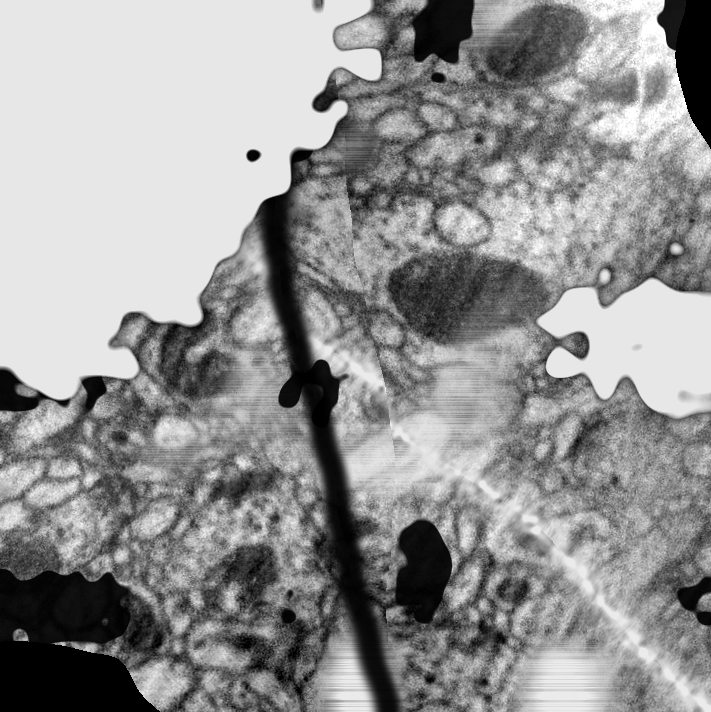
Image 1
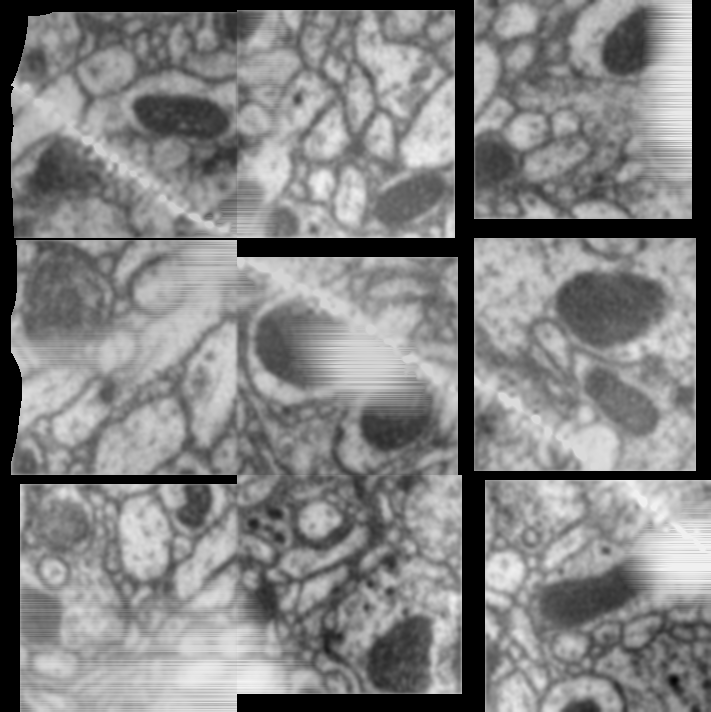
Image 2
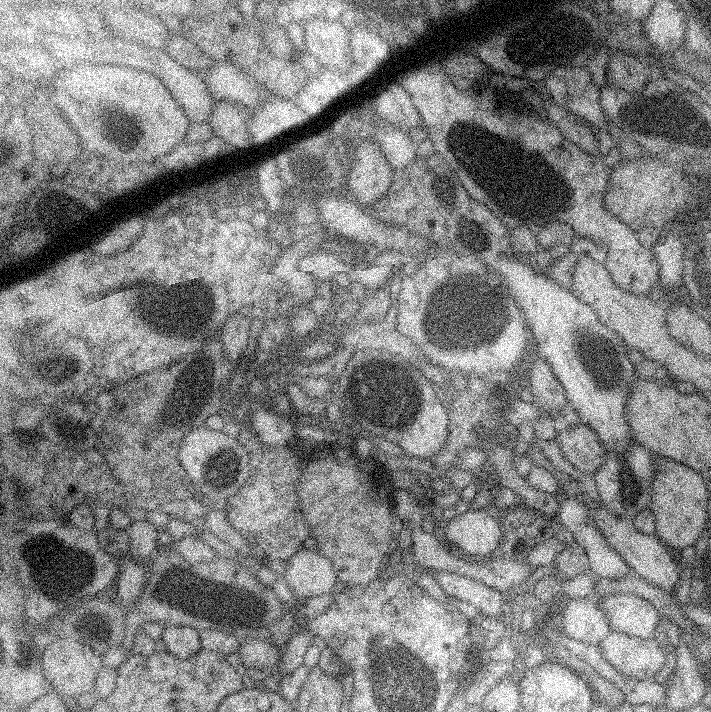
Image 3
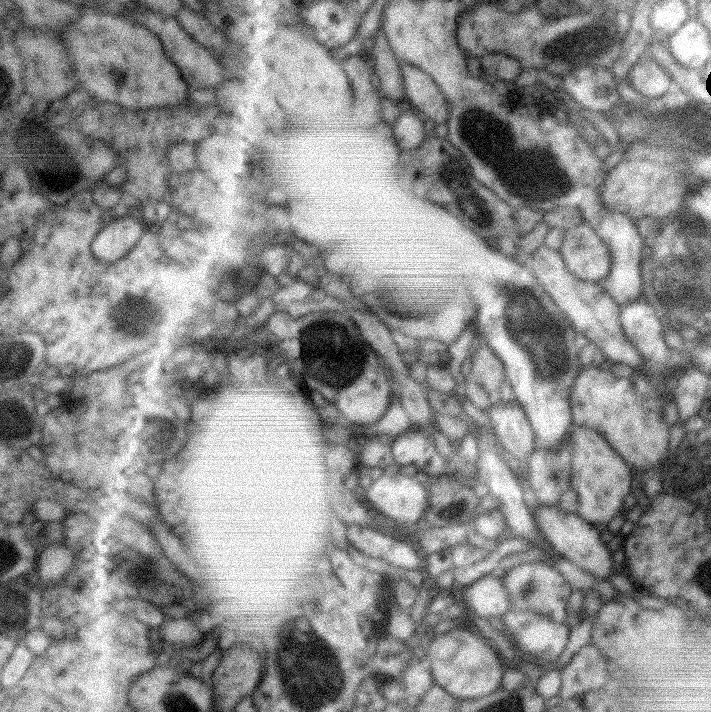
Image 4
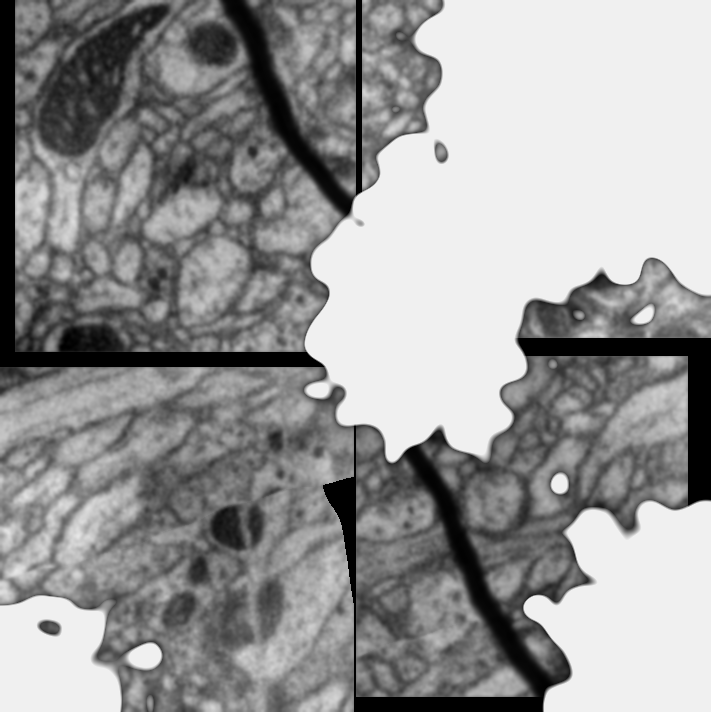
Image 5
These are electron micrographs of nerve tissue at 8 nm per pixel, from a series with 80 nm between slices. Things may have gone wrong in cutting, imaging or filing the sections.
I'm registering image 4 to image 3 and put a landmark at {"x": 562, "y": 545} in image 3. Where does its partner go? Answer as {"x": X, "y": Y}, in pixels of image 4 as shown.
{"x": 485, "y": 514}

